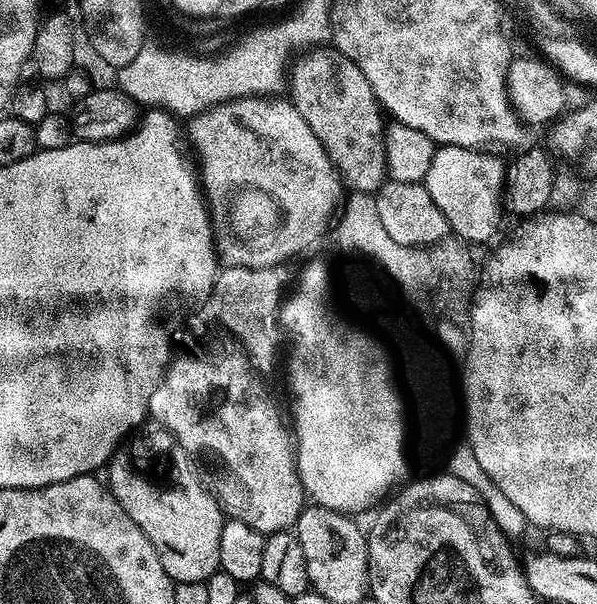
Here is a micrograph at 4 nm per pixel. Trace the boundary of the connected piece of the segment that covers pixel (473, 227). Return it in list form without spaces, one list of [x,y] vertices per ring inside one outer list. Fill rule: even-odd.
[[[441,145],[437,148],[434,159],[430,159],[430,171],[426,171],[423,182],[426,191],[438,206],[438,211],[446,215],[449,230],[455,236],[468,242],[484,243],[496,233],[500,225],[500,205],[502,209],[502,194],[506,189],[506,165],[483,148],[471,149],[470,147]]]

